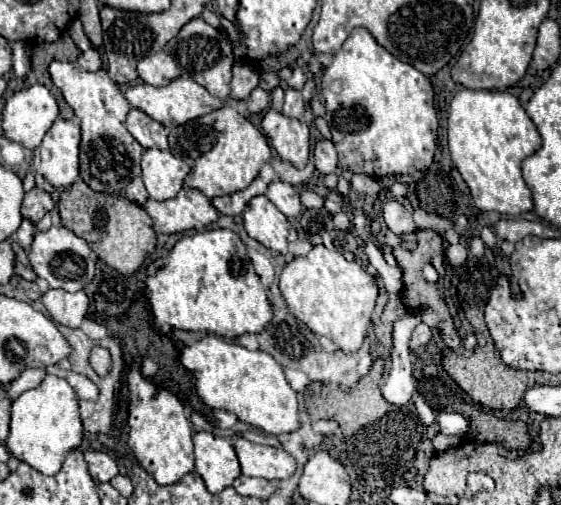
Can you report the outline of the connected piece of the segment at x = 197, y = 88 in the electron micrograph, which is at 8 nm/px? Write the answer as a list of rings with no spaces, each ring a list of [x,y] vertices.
[[[173,79],[169,85],[165,87],[153,87],[153,85],[147,85],[147,83],[139,83],[139,85],[133,85],[125,91],[125,99],[129,101],[131,107],[137,107],[141,111],[145,111],[151,119],[159,121],[161,125],[173,129],[173,127],[179,127],[183,125],[185,121],[191,121],[191,119],[197,119],[197,117],[203,117],[215,109],[221,109],[225,103],[219,99],[219,97],[213,97],[209,95],[209,91],[201,85],[197,85],[195,81],[191,79]]]

